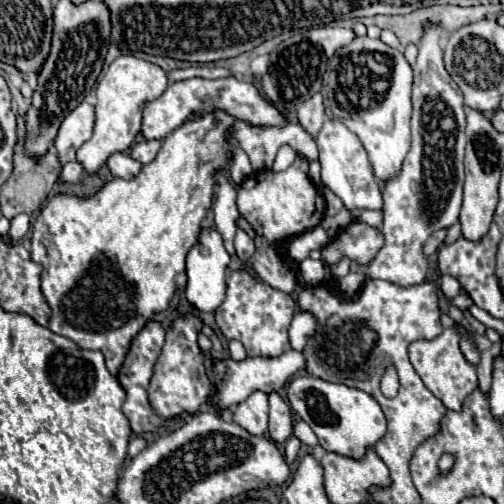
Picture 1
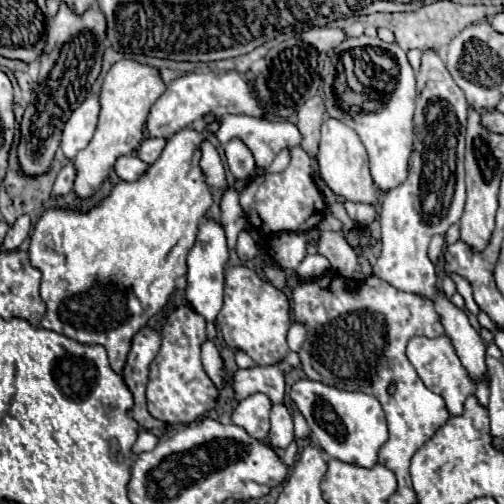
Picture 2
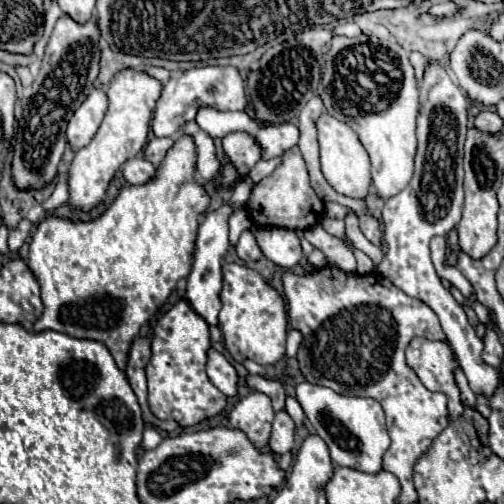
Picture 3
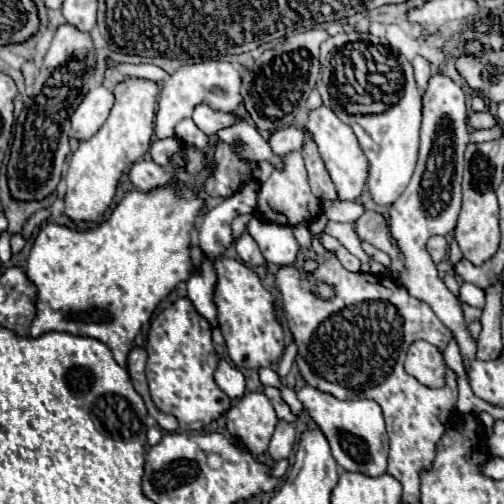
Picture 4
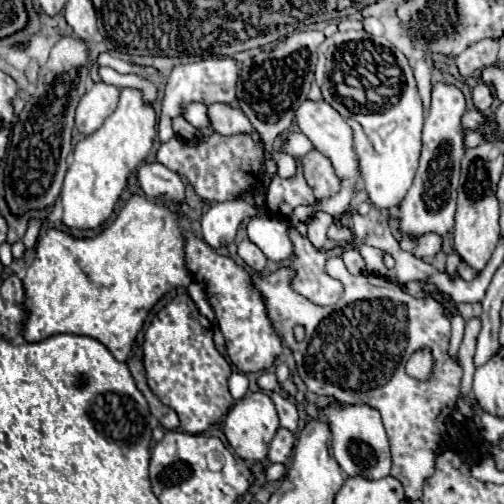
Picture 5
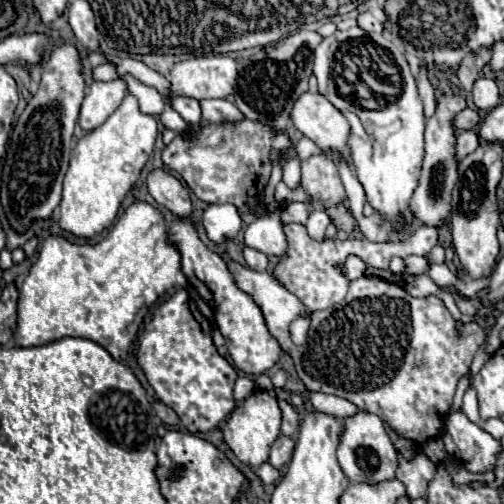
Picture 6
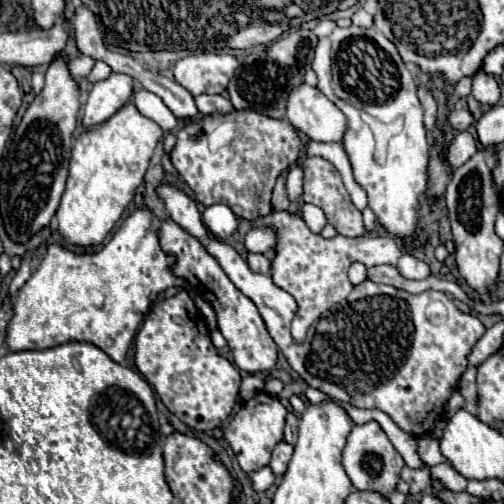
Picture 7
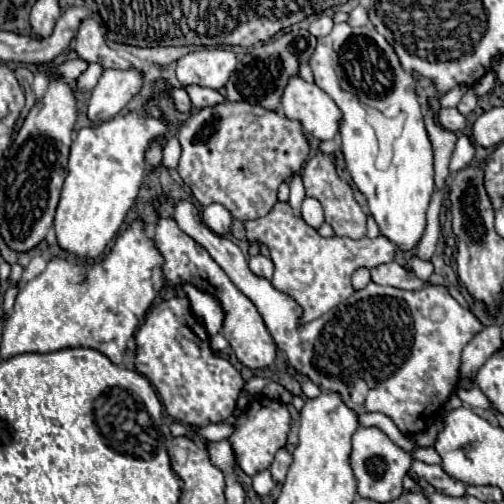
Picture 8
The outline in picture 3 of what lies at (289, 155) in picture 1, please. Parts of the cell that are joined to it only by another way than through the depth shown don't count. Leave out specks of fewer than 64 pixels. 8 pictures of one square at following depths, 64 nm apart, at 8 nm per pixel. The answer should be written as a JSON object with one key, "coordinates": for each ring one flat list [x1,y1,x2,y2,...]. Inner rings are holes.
{"coordinates":[[278,156,278,158,272,158,272,160,260,160,260,162,250,170,250,178,252,178,254,182,260,182,264,176,272,174,280,164,282,164,282,158,280,158,280,156]]}

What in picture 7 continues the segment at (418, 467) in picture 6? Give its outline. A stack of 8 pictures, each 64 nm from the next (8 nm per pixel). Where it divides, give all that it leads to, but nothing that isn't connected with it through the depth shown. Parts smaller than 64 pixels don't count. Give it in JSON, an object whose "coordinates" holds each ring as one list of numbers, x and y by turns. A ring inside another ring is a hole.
{"coordinates":[[404,466,402,472,400,472,400,478,410,486,410,496,420,496,420,492,424,492,432,478,430,478,430,466,422,466,422,468,408,468]]}

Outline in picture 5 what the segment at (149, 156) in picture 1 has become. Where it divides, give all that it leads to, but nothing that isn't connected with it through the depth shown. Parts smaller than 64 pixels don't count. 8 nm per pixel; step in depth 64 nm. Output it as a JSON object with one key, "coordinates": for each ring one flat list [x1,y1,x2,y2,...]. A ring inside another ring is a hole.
{"coordinates":[[212,132,204,142,184,142,174,136,168,142,162,142,156,150,156,160,166,168,186,176,196,192,210,202,224,202,240,196,246,190,254,190,262,182,264,156,262,146,254,144,250,136,220,136]]}

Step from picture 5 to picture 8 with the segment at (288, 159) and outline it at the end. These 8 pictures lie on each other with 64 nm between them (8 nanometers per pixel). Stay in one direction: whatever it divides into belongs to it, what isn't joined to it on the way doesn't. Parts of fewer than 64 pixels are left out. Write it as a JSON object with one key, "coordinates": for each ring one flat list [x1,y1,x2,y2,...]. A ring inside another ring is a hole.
{"coordinates":[[294,174,290,180,290,206,296,212,296,216,300,216,300,204,304,200,304,186,302,186,302,178,300,174]]}

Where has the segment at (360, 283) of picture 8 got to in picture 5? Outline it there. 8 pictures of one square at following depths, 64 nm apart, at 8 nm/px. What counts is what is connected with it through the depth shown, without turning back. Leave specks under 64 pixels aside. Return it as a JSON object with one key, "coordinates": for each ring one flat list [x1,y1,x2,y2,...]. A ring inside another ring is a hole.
{"coordinates":[[346,248,342,252,342,260,344,260,344,264,346,264,350,274,362,274,364,272,364,260,362,260,362,256,358,252]]}

